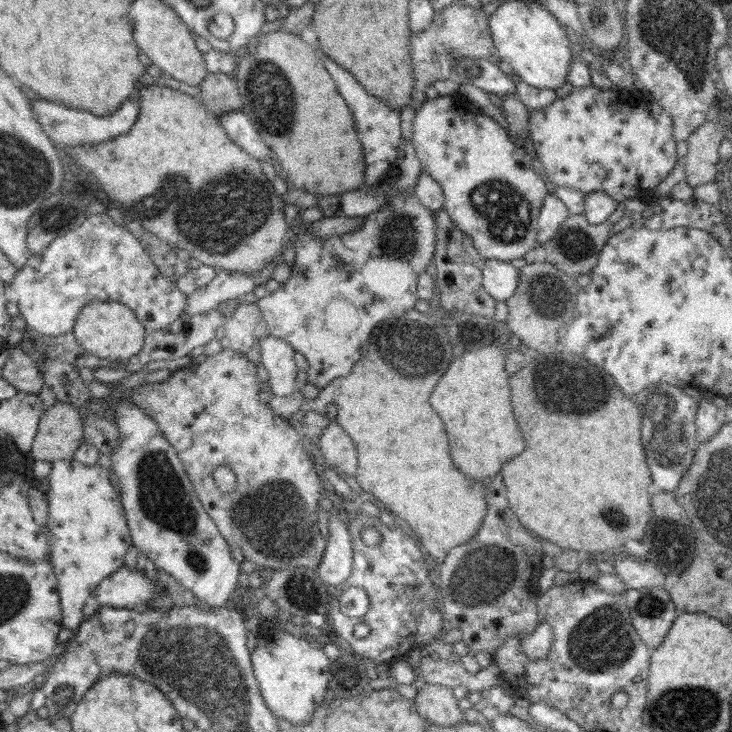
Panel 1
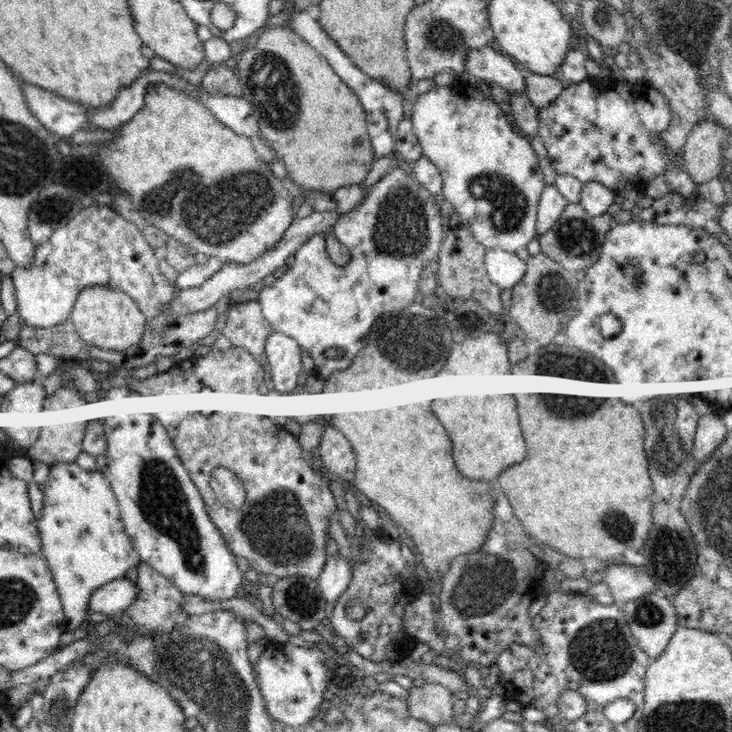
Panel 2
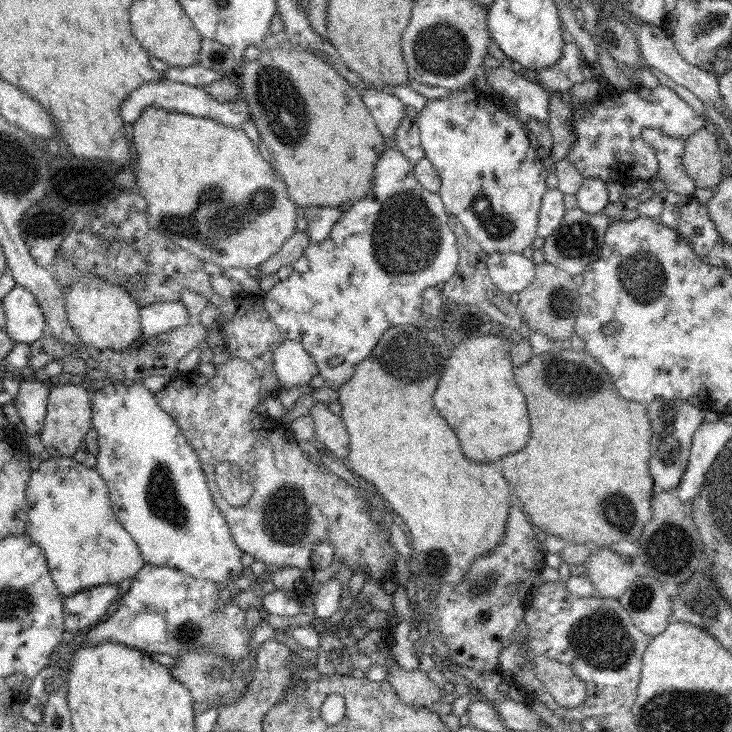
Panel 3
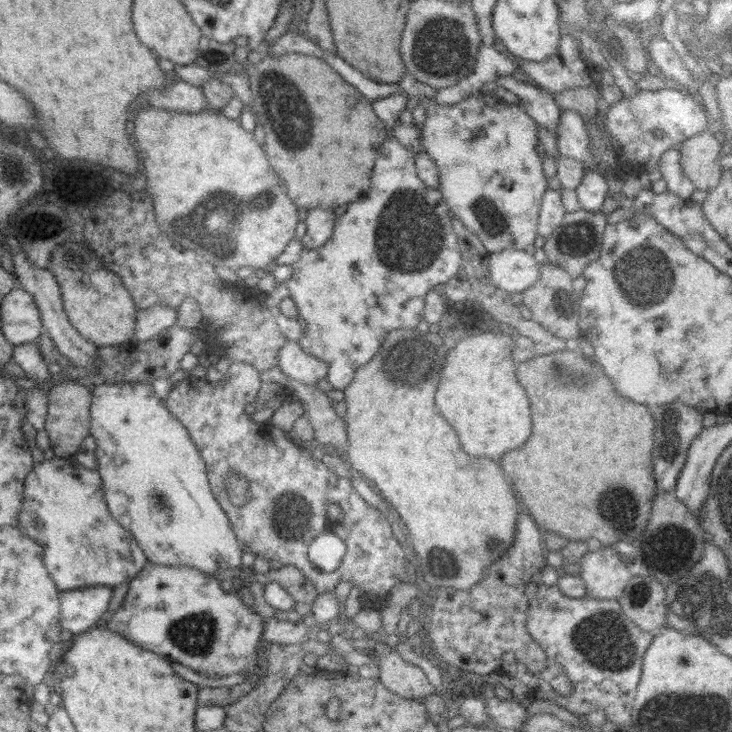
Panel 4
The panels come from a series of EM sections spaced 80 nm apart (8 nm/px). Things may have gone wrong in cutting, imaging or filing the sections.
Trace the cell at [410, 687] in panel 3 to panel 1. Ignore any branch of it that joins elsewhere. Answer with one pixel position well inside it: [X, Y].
[437, 703]

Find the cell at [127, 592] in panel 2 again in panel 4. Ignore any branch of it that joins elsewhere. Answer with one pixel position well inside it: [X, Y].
[81, 608]

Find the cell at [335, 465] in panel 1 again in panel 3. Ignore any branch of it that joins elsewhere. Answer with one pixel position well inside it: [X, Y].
[330, 429]

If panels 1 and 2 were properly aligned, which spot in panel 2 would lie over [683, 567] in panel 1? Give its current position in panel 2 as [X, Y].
[683, 579]

